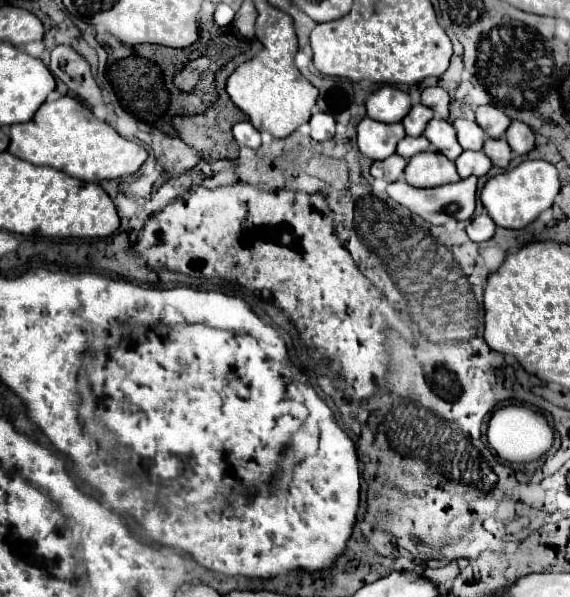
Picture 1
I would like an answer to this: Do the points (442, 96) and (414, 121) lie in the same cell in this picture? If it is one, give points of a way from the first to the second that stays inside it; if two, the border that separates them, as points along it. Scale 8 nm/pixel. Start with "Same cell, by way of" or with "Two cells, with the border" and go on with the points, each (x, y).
Two cells, with the border (418, 100), (422, 102), (422, 105), (429, 106), (431, 110), (434, 110), (435, 117)

